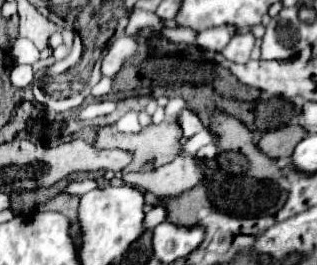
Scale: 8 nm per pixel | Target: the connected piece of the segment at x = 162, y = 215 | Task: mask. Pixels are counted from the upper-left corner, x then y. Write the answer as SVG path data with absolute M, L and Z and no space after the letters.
M157 205L157 207L153 207L151 211L147 211L147 217L145 217L145 221L143 221L143 225L145 225L145 229L155 229L159 223L163 223L167 219L167 207L163 207L163 205Z

